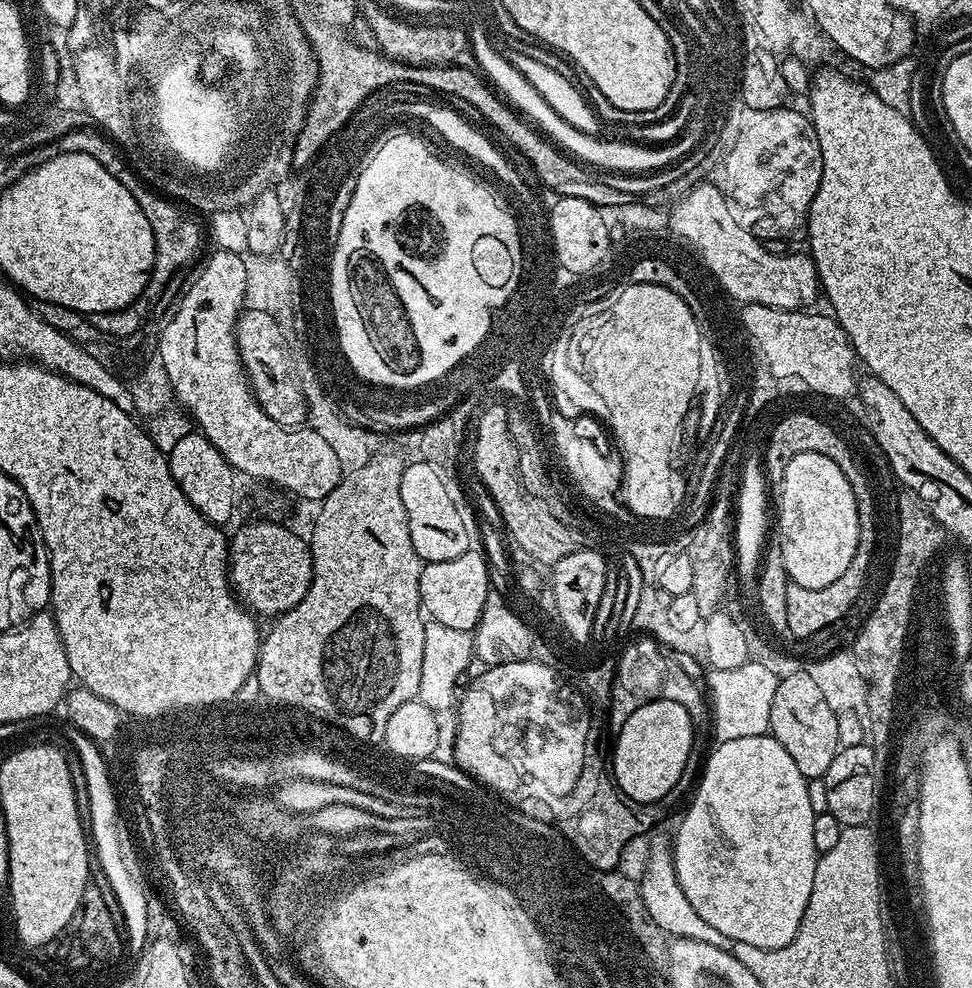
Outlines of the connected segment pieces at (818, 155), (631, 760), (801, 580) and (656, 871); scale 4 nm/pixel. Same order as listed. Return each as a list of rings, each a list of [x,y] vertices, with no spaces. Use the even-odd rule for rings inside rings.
[[[792,106],[775,108],[774,110],[756,110],[748,112],[748,116],[744,116],[744,132],[748,132],[748,136],[740,137],[740,144],[733,144],[728,156],[728,191],[724,193],[729,208],[732,209],[734,218],[738,222],[738,226],[742,226],[747,232],[751,232],[757,240],[765,242],[768,240],[791,241],[791,236],[796,236],[805,231],[808,222],[808,211],[814,202],[814,194],[818,194],[818,186],[822,182],[822,146],[818,146],[818,134],[814,130],[811,119],[807,115],[804,116],[800,112],[795,112]]]
[[[673,698],[649,699],[633,707],[621,732],[614,736],[616,749],[612,752],[610,775],[619,791],[633,792],[631,803],[645,806],[659,802],[671,794],[686,769],[686,758],[690,755],[692,724],[686,707]]]
[[[813,452],[790,458],[778,483],[780,483],[780,505],[776,508],[776,520],[780,523],[778,537],[781,540],[782,562],[788,571],[788,579],[803,588],[825,588],[830,582],[834,582],[834,578],[846,573],[856,549],[861,547],[857,539],[860,527],[854,490],[846,474],[842,474],[842,470],[838,470],[838,466],[830,462],[830,458]]]
[[[653,847],[651,856],[648,859],[648,865],[644,875],[638,880],[642,902],[649,912],[649,917],[657,924],[661,931],[669,937],[675,938],[694,938],[694,942],[710,942],[710,946],[718,946],[718,950],[733,952],[739,942],[734,938],[726,938],[726,934],[718,934],[714,926],[709,926],[707,922],[702,922],[702,918],[690,906],[686,894],[682,894],[682,886],[678,886],[676,871],[672,865],[671,847],[664,848]]]

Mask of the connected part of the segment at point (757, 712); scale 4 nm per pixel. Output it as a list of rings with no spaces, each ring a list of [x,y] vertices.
[[[751,662],[734,666],[734,670],[713,668],[707,674],[706,688],[710,693],[711,727],[715,739],[722,741],[765,735],[770,722],[770,705],[774,703],[774,690],[780,685],[780,678]]]

